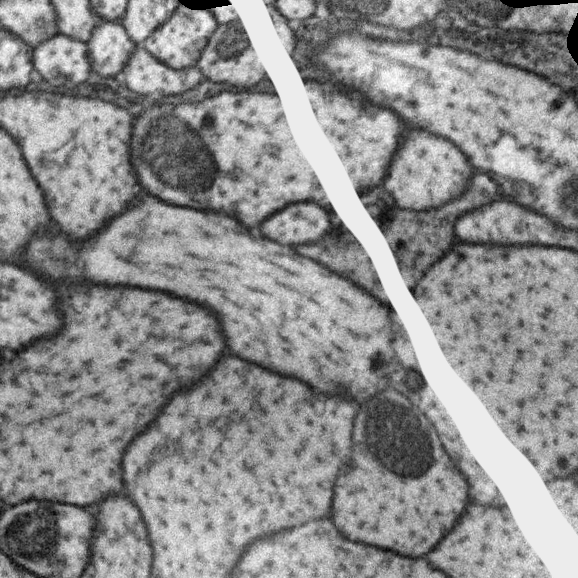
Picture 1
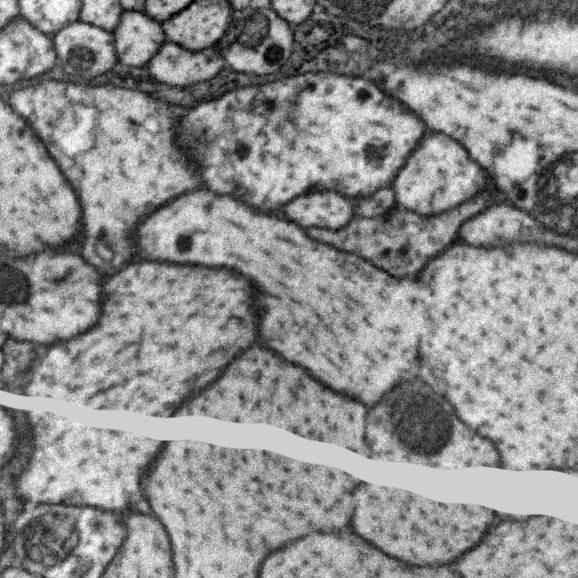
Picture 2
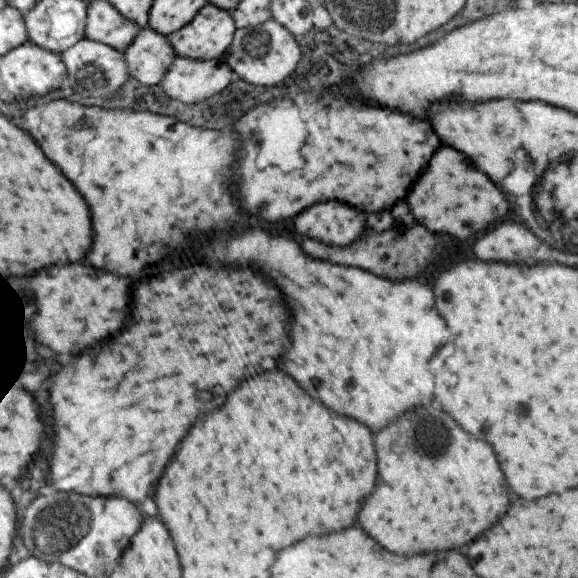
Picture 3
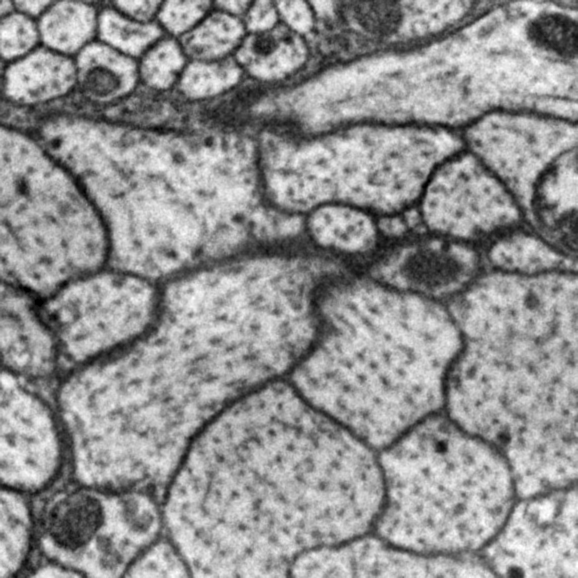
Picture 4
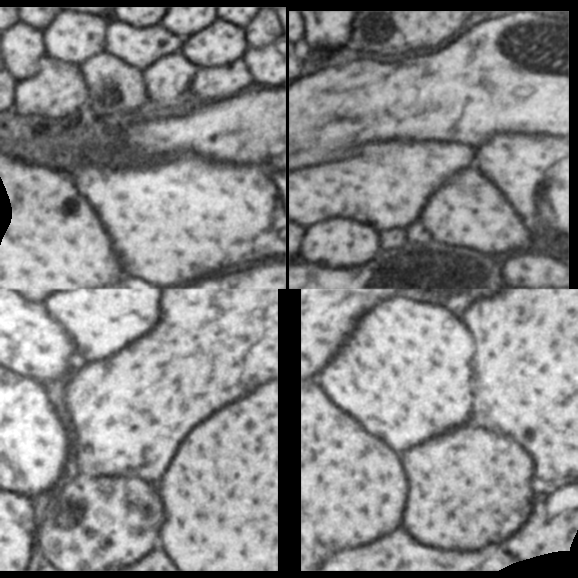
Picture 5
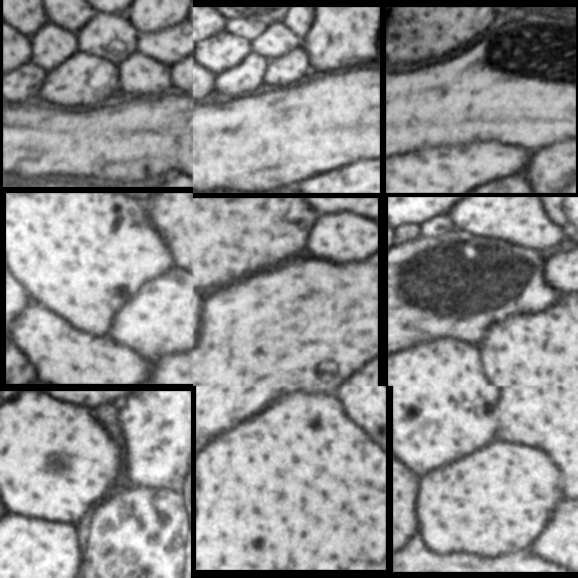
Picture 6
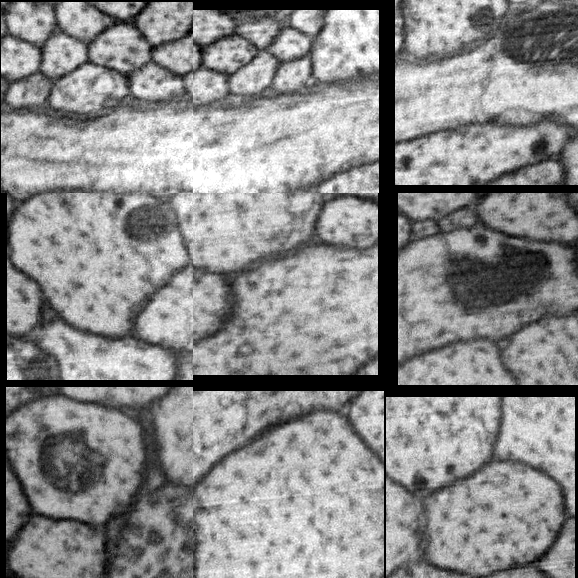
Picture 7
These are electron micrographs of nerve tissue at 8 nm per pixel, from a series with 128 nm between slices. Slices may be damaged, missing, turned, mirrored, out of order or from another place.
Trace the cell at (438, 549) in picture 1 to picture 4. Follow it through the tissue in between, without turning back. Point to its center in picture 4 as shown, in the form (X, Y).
(577, 576)

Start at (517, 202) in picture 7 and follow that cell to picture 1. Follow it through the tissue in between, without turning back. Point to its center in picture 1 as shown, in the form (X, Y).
(426, 172)

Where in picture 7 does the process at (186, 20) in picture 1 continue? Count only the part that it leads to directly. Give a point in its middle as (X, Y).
(228, 55)

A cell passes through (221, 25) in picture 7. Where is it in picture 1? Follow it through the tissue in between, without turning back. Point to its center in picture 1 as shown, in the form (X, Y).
(149, 6)

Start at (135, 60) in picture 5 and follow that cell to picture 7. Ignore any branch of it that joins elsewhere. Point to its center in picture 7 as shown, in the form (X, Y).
(181, 57)

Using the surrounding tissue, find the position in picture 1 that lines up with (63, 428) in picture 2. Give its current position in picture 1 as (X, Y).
(54, 427)

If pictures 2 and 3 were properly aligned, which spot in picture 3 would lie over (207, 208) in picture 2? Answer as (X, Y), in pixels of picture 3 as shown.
(205, 219)

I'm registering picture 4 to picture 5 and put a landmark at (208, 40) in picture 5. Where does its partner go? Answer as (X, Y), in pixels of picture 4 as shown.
(212, 33)

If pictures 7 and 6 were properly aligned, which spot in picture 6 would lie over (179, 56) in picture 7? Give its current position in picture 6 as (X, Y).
(181, 49)

